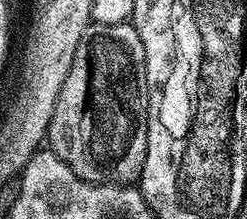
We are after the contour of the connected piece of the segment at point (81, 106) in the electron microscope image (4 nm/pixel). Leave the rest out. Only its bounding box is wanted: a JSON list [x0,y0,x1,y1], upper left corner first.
[49,22,150,186]

